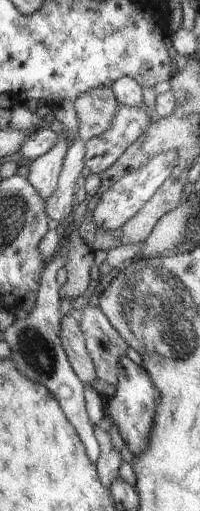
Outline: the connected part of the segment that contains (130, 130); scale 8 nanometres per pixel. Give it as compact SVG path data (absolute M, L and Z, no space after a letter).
M143 100L136 107L120 105L112 125L102 135L87 141L85 167L98 174L108 169L152 125L155 116Z

